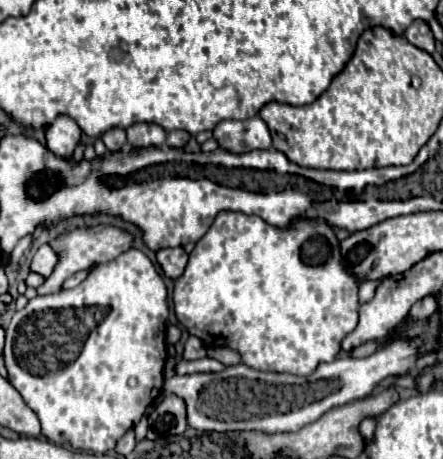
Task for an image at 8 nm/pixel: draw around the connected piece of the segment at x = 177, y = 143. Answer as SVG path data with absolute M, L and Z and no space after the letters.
M173 130L173 132L167 134L167 142L165 142L165 144L171 146L171 148L181 150L181 148L189 142L189 138L191 138L189 132L185 132L185 130Z

